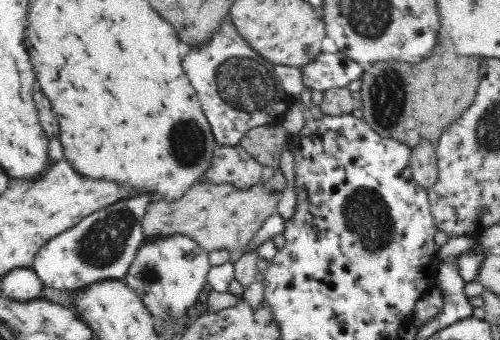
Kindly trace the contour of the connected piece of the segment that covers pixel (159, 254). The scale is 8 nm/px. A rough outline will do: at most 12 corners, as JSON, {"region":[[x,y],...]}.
{"region":[[146,239],[123,281],[158,318],[198,306],[208,251]]}

